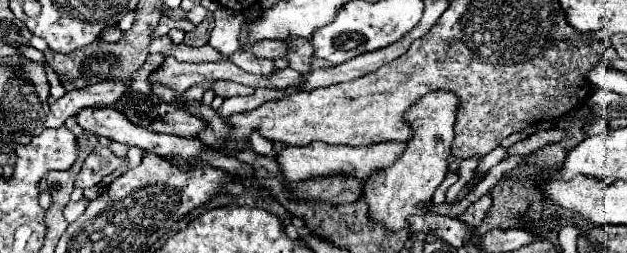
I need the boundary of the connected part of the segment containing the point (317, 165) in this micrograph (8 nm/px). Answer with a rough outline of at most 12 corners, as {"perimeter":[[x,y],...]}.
{"perimeter":[[398,141],[284,147],[288,183],[310,175],[366,179],[402,155]]}

